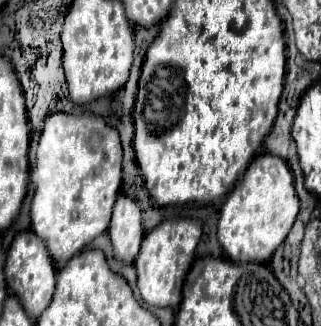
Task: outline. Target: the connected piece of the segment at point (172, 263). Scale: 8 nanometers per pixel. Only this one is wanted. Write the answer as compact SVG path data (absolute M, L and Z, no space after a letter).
M176 218L158 224L142 240L140 254L134 268L138 274L138 290L146 304L160 308L178 308L182 302L182 282L196 257L198 240L202 236L202 224L192 218Z

